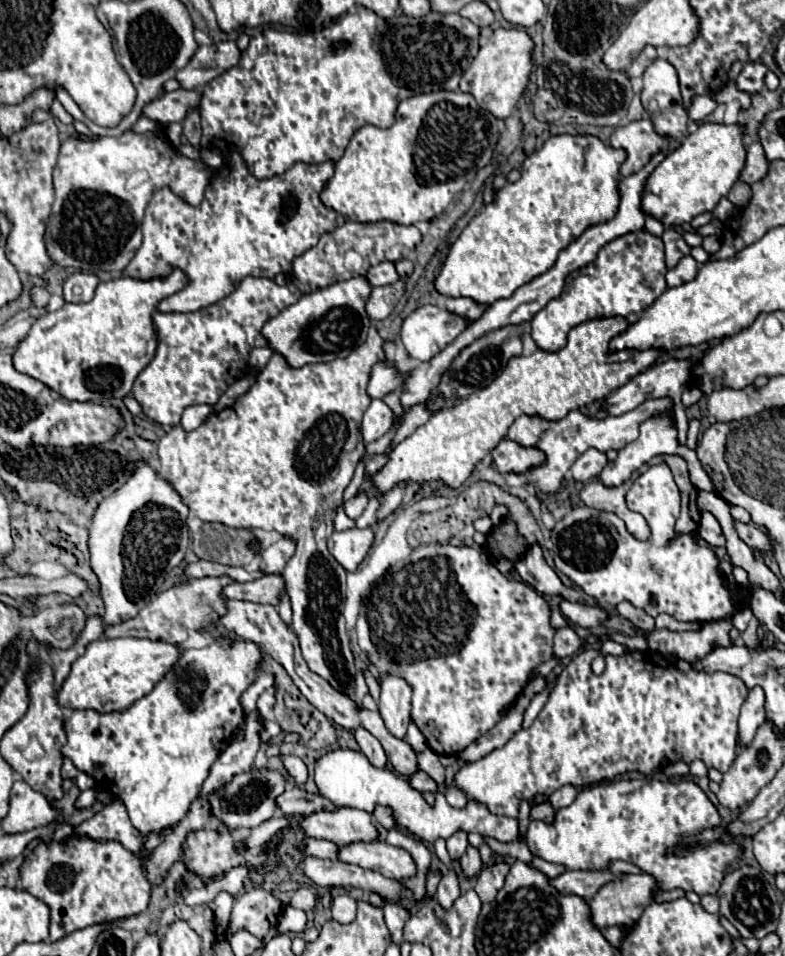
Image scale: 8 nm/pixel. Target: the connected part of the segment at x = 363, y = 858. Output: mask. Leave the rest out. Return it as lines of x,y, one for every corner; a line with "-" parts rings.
383,841
351,843
349,847
341,847
339,859
363,869
377,871
389,879
409,879
417,873
415,861
405,849
393,847

